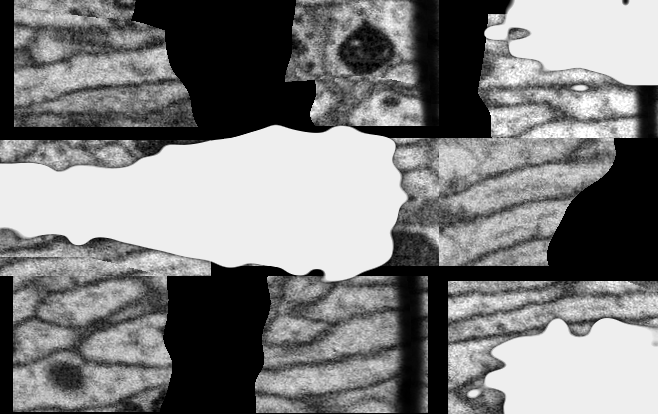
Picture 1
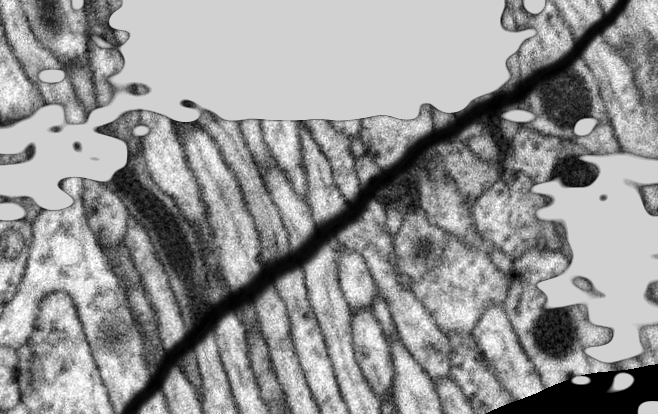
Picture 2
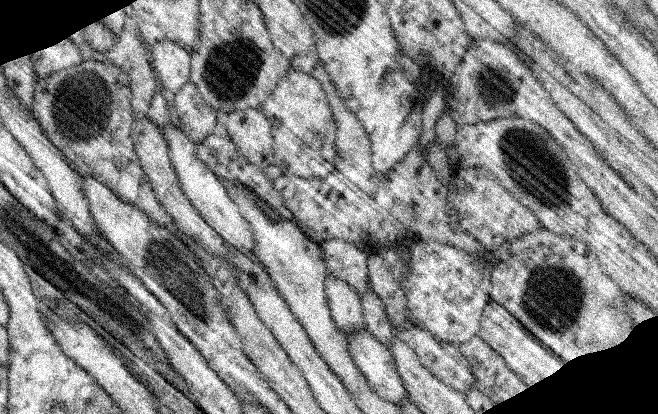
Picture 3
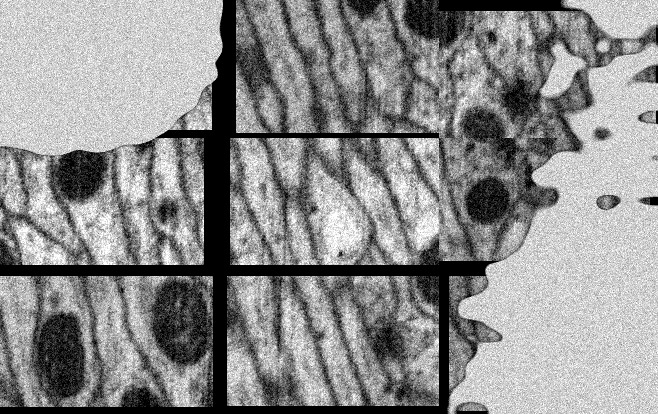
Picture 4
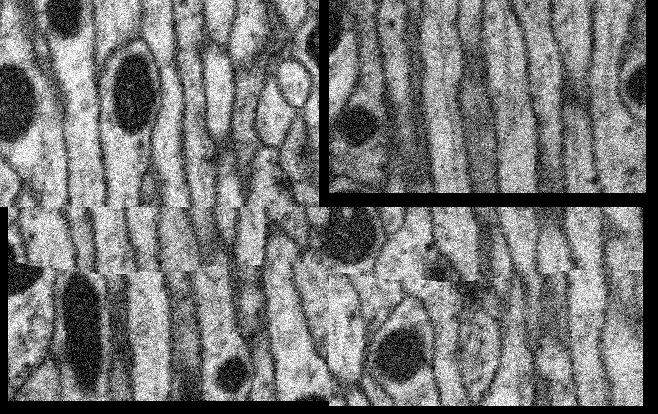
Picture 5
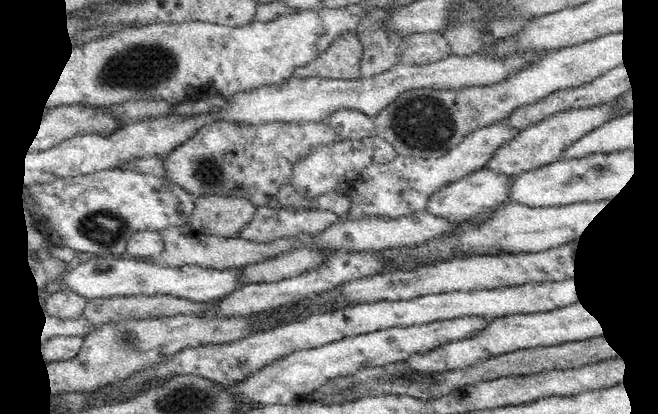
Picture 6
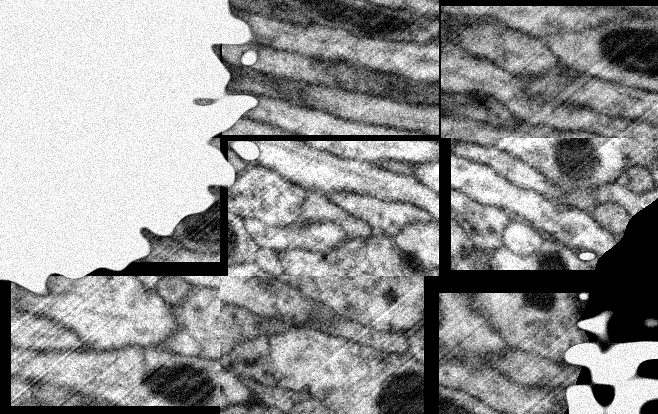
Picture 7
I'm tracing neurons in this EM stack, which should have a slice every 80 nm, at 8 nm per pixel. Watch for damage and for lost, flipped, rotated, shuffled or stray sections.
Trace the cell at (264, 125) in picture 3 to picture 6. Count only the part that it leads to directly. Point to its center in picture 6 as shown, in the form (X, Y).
(227, 217)

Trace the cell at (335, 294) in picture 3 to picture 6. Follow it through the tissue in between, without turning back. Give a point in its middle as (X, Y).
(458, 203)

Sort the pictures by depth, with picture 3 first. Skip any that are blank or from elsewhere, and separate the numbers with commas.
3, 2, 7, 6, 1, 4, 5

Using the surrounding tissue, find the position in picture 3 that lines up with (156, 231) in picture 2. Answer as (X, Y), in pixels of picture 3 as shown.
(114, 317)

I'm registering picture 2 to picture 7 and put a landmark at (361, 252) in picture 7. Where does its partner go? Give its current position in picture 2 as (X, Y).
(383, 151)

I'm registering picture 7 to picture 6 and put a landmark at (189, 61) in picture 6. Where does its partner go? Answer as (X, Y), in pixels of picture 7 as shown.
(374, 391)

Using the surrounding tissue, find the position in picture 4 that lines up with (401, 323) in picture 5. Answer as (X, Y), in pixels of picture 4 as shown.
(442, 45)

